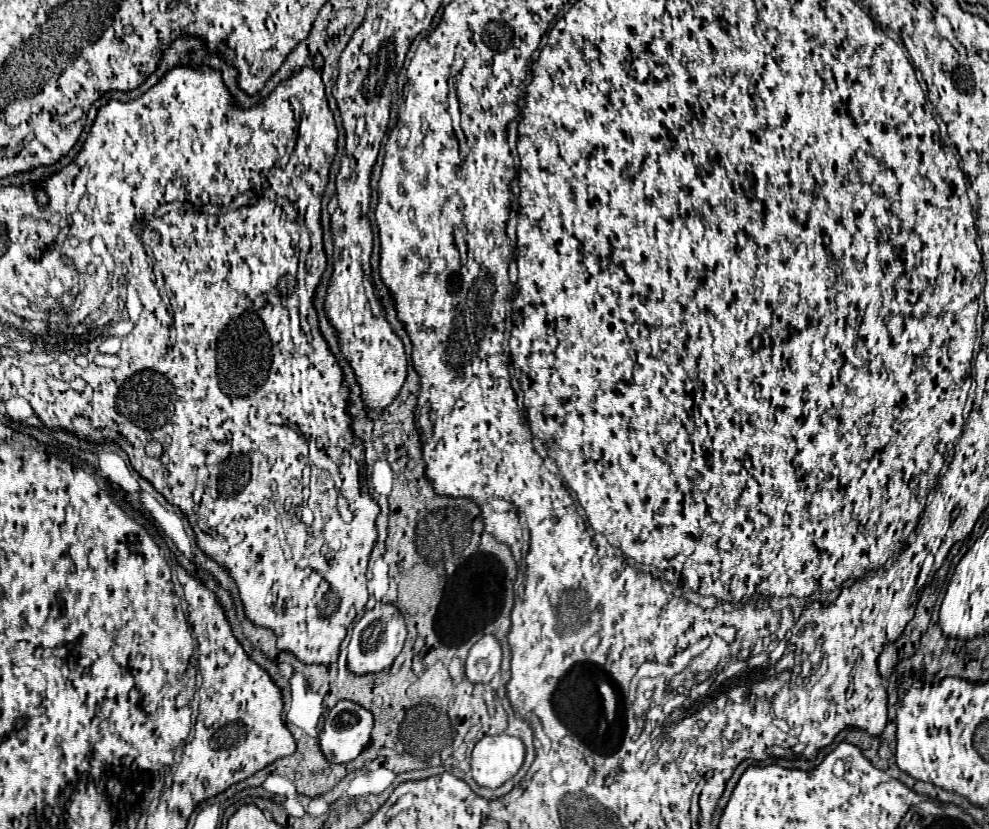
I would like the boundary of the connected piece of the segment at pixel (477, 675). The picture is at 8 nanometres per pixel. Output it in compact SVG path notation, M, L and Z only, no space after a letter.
M482 636L468 652L466 658L466 678L472 684L486 684L500 670L502 650L494 636Z

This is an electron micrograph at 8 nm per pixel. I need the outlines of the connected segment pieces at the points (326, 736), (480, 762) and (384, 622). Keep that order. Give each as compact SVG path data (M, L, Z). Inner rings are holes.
M340 700L326 712L326 720L318 736L318 744L326 760L334 764L354 760L368 746L372 724L374 718L366 708L350 700Z
M498 734L484 736L472 750L472 778L478 786L498 788L510 780L524 762L522 740Z
M376 604L370 612L366 612L352 630L352 640L348 646L348 668L350 672L362 676L370 672L380 672L392 666L394 658L402 652L406 638L404 616L398 612L394 604Z

